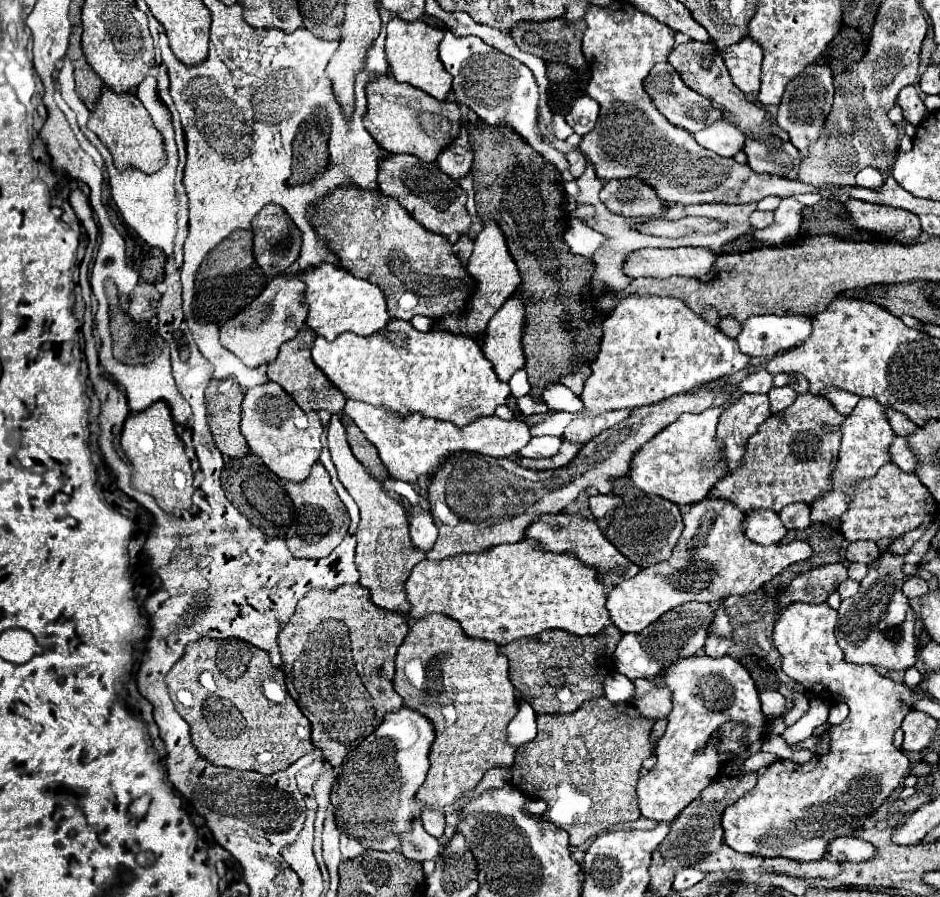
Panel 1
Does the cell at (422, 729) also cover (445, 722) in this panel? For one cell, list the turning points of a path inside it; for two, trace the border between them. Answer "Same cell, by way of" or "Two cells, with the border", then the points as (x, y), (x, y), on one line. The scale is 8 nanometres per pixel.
Two cells, with the border (404, 706), (422, 712), (422, 715), (426, 715), (435, 725), (436, 738), (432, 743), (429, 756), (430, 770), (422, 784)

